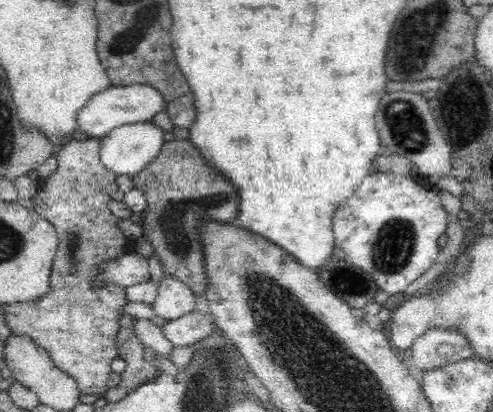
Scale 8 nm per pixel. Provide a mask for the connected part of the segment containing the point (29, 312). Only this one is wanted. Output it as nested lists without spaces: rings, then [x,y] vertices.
[[[88,137],[86,139],[72,139],[67,142],[62,149],[56,153],[56,170],[54,170],[53,174],[48,177],[46,184],[44,186],[40,186],[40,191],[35,196],[35,211],[42,217],[48,221],[56,231],[58,237],[58,244],[56,248],[56,254],[53,260],[53,268],[51,271],[50,277],[50,290],[47,291],[45,295],[42,295],[40,298],[34,299],[33,301],[21,302],[21,303],[4,303],[4,312],[6,312],[6,322],[8,322],[8,326],[10,326],[10,330],[14,332],[14,334],[25,334],[27,337],[31,338],[38,346],[41,346],[46,352],[49,354],[50,359],[54,363],[56,368],[61,371],[65,371],[70,378],[73,378],[74,381],[77,382],[78,390],[80,390],[81,394],[84,395],[97,395],[102,396],[109,388],[106,385],[108,382],[108,374],[110,374],[110,362],[116,358],[116,332],[118,332],[118,308],[123,308],[126,304],[129,303],[126,298],[125,288],[118,285],[106,285],[105,287],[98,287],[97,289],[92,286],[92,276],[96,274],[99,270],[99,265],[101,263],[106,263],[106,260],[114,260],[114,258],[120,258],[120,256],[124,255],[126,252],[126,244],[128,244],[128,240],[124,238],[124,234],[116,228],[116,219],[117,215],[114,215],[112,211],[109,209],[109,201],[110,196],[108,192],[112,192],[112,190],[116,190],[116,179],[115,174],[109,172],[104,166],[102,166],[101,158],[99,157],[99,150],[101,147],[101,139],[96,139],[92,137]]]

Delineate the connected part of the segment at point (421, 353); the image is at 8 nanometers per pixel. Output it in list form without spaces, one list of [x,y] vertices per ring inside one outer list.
[[[434,326],[426,330],[421,337],[416,338],[411,348],[409,360],[413,362],[418,372],[476,357],[475,350],[461,332]]]

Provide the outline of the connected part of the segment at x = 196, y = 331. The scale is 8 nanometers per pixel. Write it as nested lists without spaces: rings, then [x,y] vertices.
[[[192,311],[160,327],[162,335],[172,346],[189,346],[212,332],[212,319],[207,311]]]

